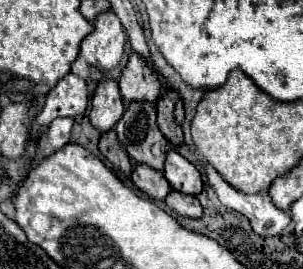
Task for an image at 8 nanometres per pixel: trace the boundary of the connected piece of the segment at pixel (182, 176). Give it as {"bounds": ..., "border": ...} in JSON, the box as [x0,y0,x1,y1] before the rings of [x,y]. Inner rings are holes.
{"bounds":[164,149,204,197],"border":[[[174,149],[168,151],[168,155],[166,155],[164,177],[168,179],[170,187],[174,191],[180,191],[180,193],[190,193],[190,195],[196,197],[204,189],[200,171],[190,161],[186,161],[178,151],[174,151]]]}

